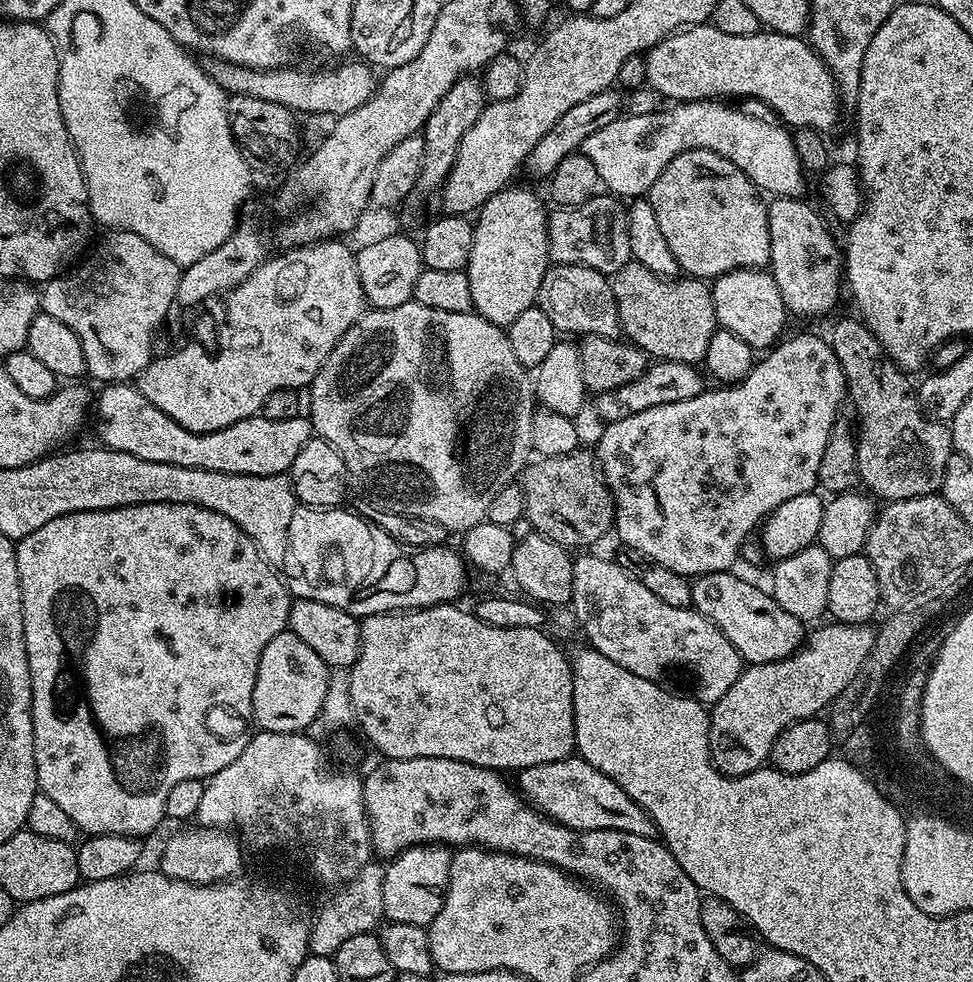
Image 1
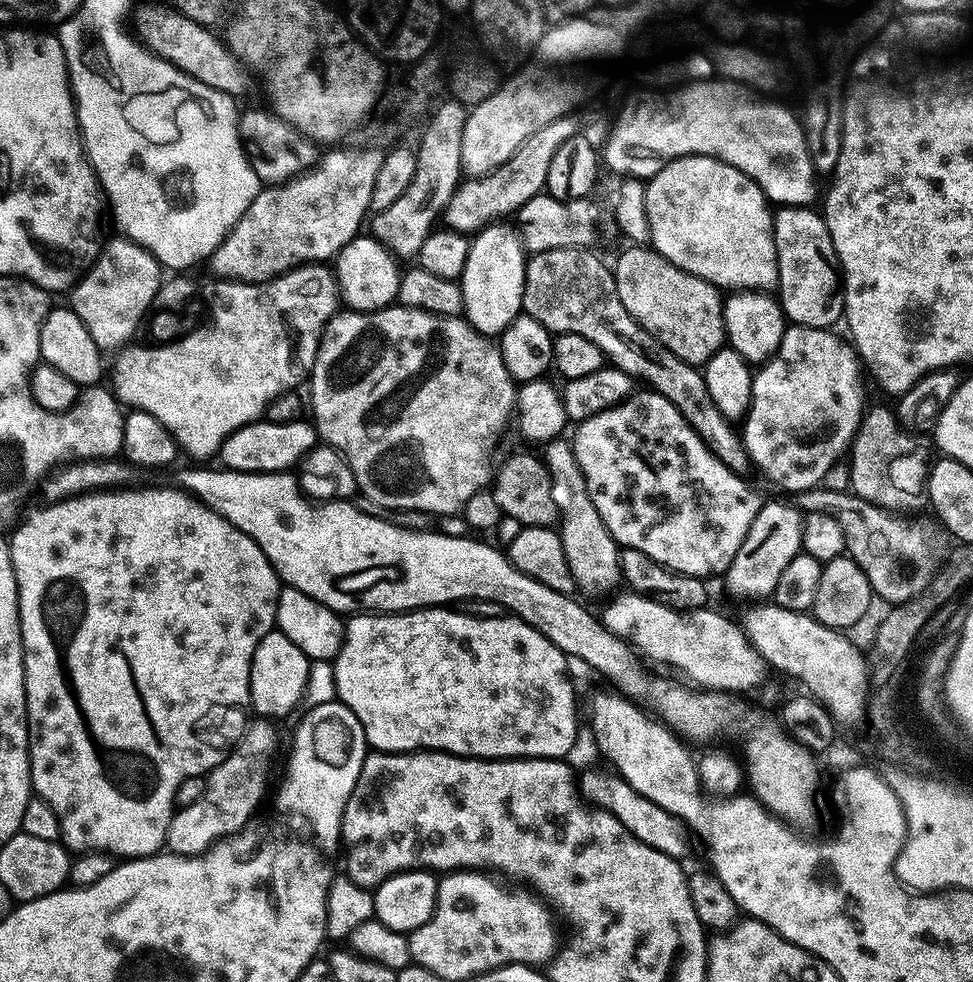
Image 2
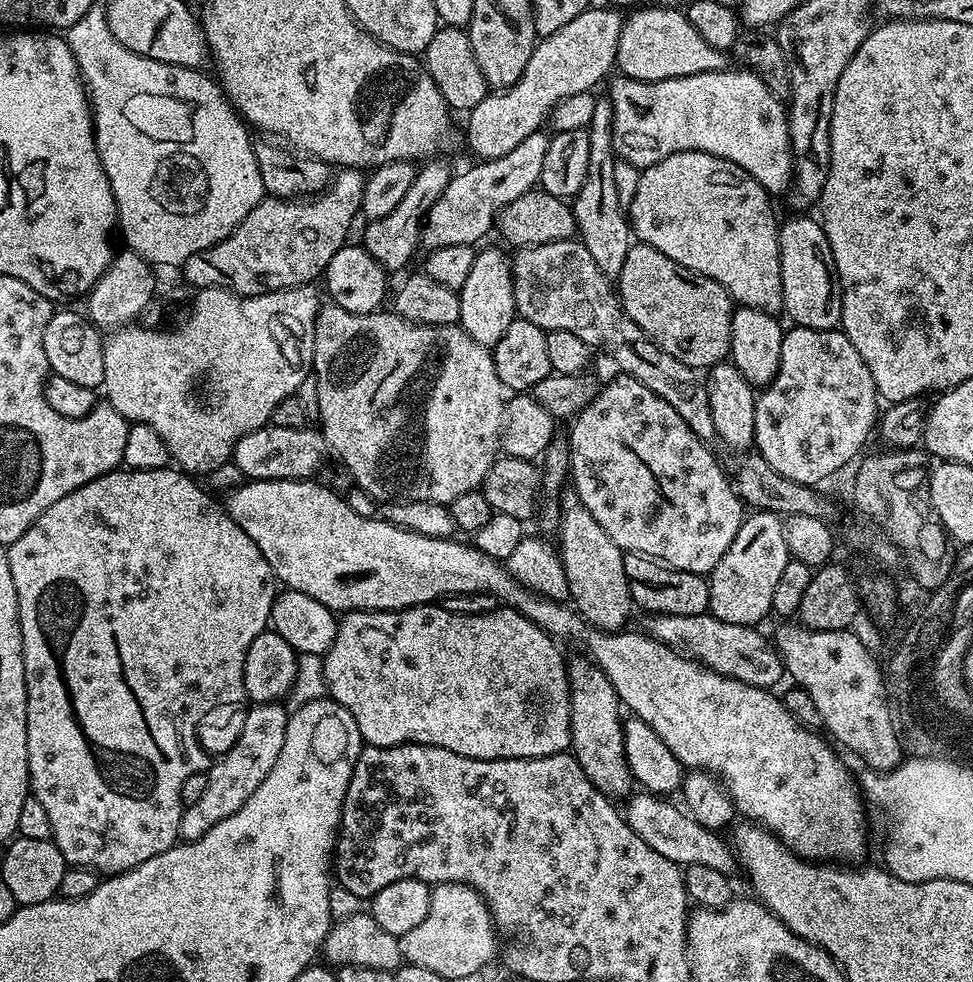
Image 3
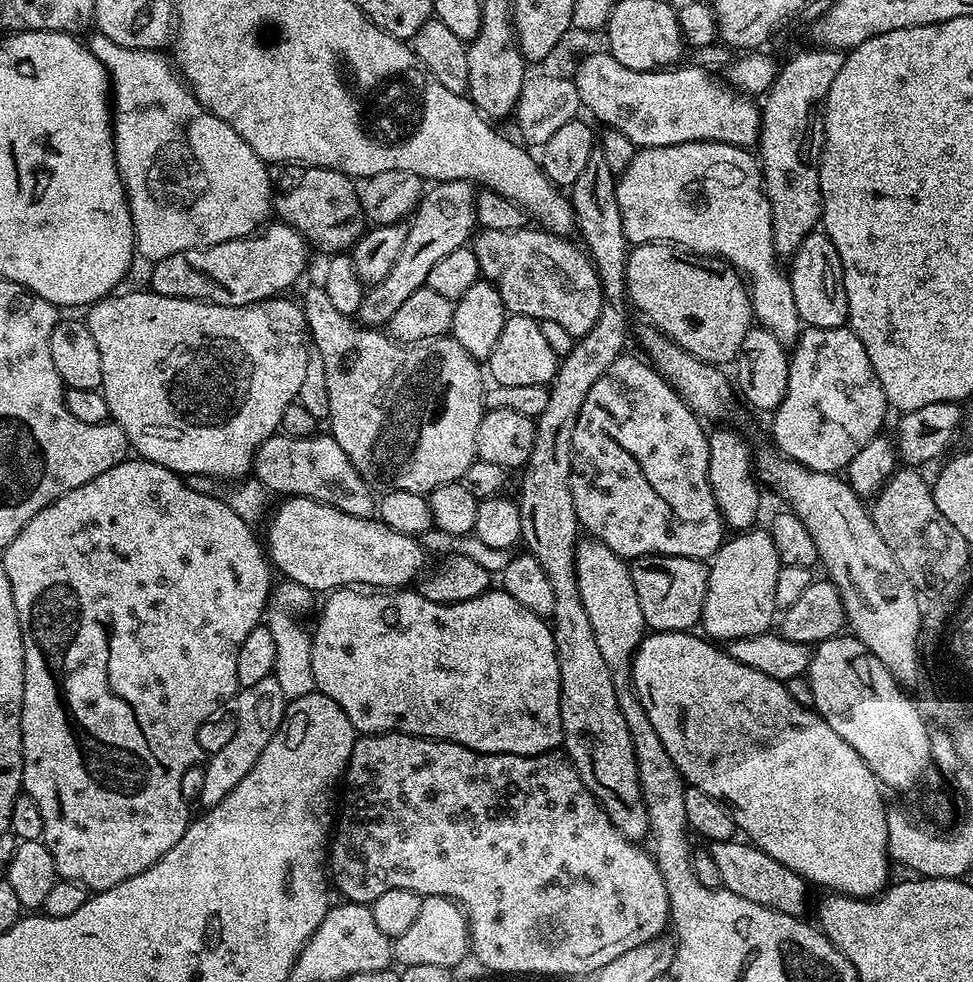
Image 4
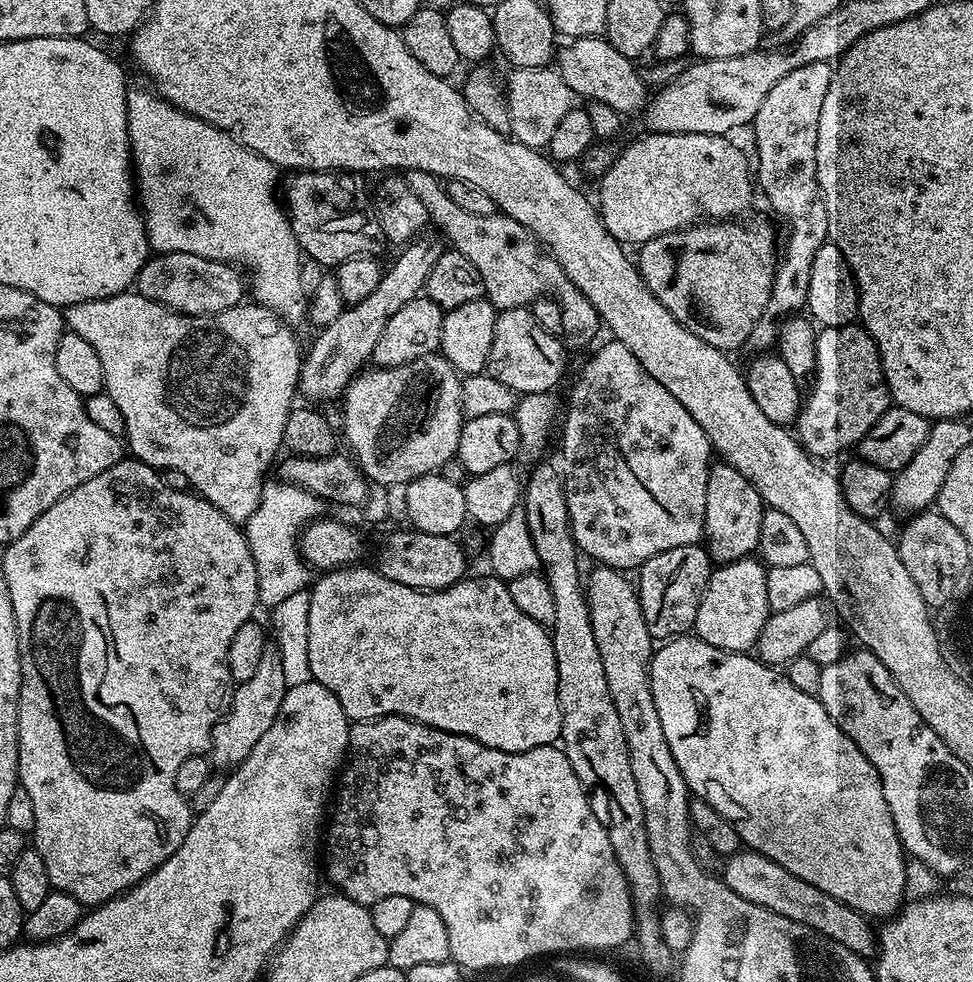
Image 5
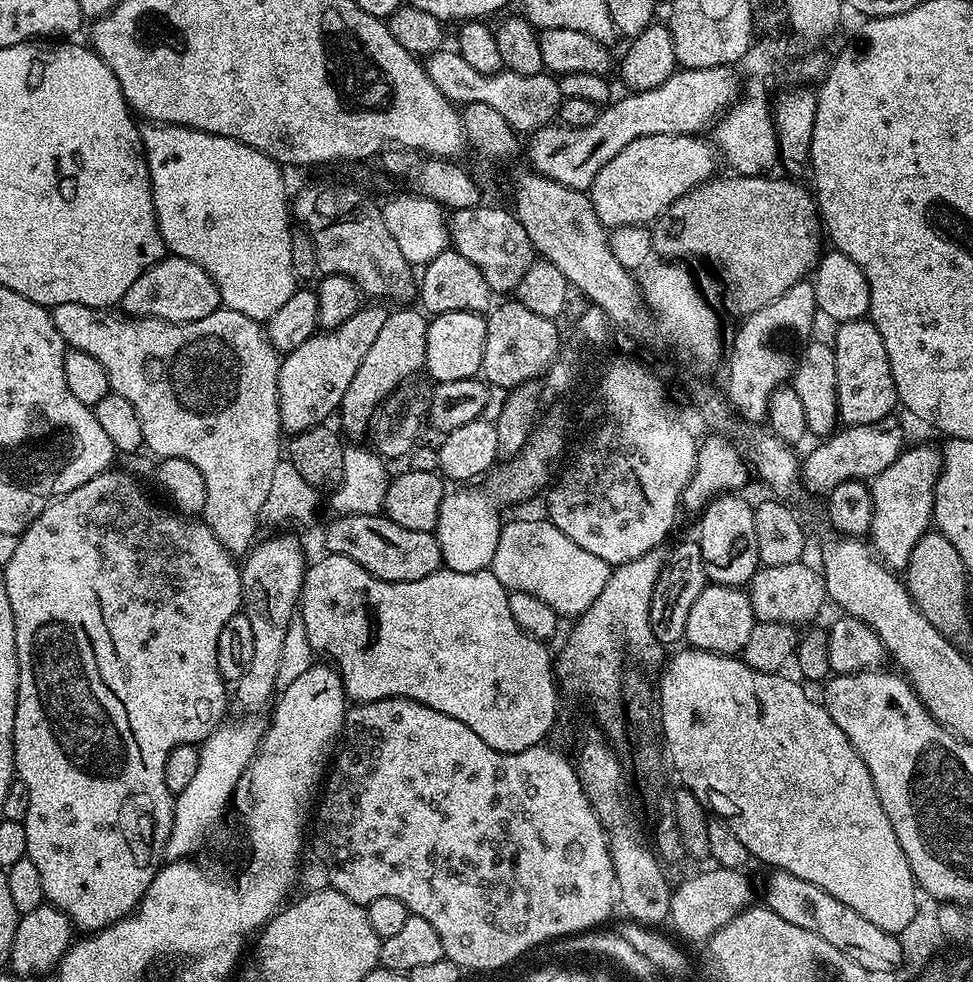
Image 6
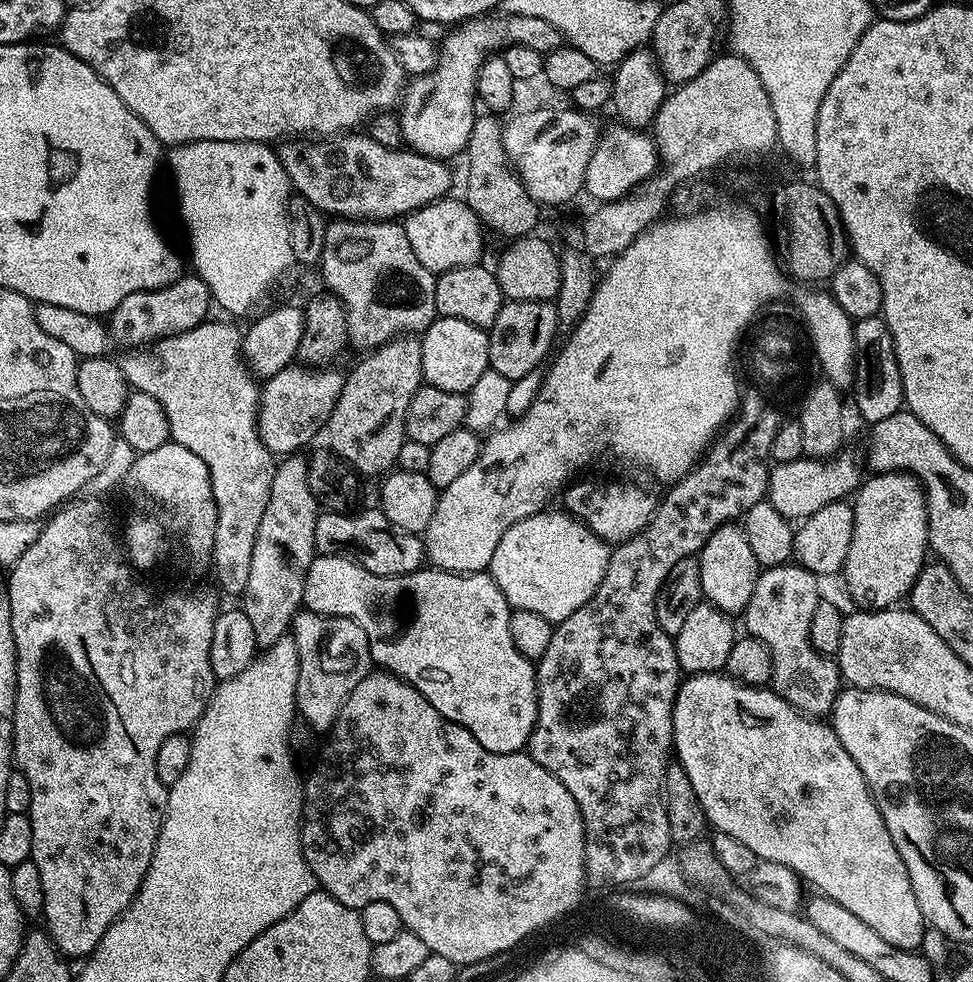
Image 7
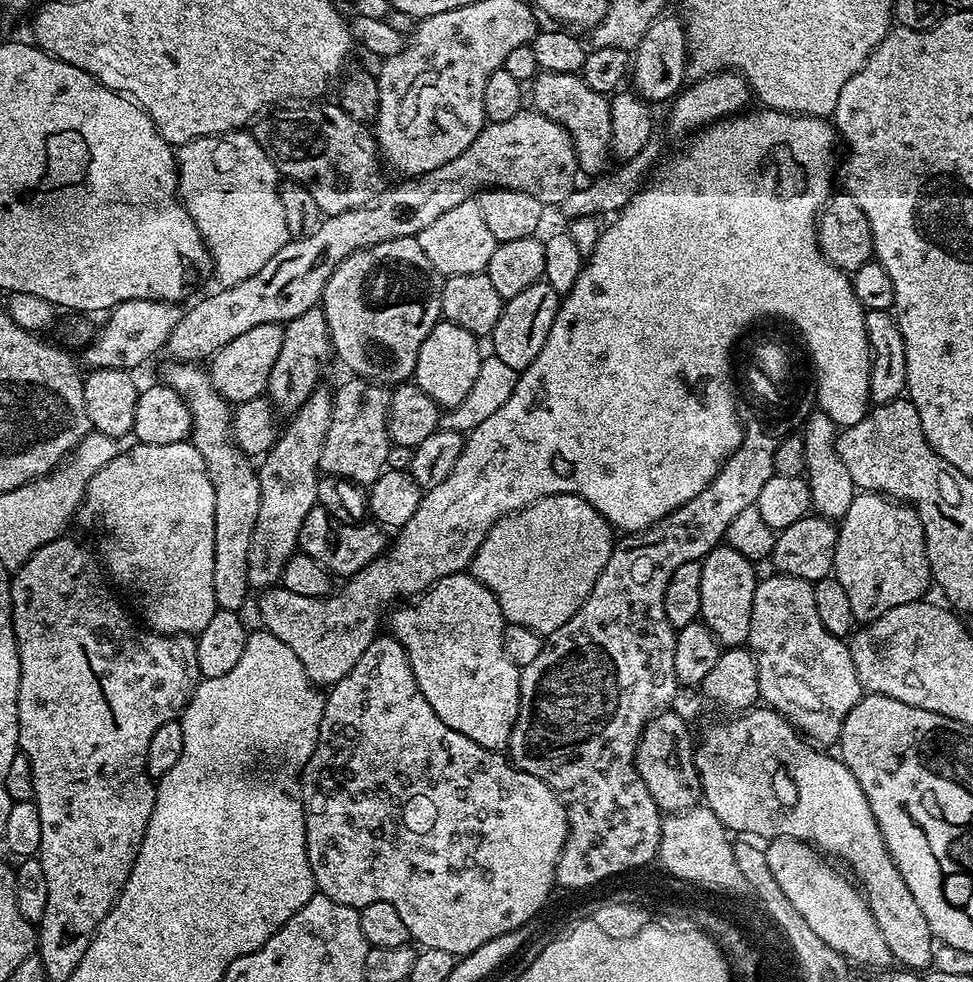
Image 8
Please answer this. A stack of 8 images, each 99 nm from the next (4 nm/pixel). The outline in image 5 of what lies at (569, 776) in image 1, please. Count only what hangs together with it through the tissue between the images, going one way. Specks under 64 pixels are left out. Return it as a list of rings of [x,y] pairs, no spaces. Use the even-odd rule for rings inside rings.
[[[741,850],[727,857],[722,864],[722,879],[738,898],[746,898],[746,902],[754,902],[766,910],[774,910],[774,914],[782,914],[782,918],[790,918],[802,926],[812,928],[818,934],[846,946],[854,954],[868,958],[877,951],[878,936],[870,925],[869,917],[858,910],[838,902],[826,890],[818,890],[818,886],[810,886],[802,878],[790,874],[778,862],[766,858],[761,852]]]

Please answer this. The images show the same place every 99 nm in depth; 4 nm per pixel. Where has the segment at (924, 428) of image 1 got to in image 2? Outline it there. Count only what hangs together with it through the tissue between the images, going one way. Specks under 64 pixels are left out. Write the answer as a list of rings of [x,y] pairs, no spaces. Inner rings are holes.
[[[891,407],[871,408],[861,415],[850,445],[851,491],[866,502],[890,512],[908,514],[913,511],[911,508],[925,507],[928,474],[934,460],[929,437],[901,424]]]

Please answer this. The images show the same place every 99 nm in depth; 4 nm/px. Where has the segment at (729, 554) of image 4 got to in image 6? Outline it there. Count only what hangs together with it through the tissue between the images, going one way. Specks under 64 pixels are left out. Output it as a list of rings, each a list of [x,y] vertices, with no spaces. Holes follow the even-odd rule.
[[[705,583],[702,594],[690,606],[690,618],[686,618],[684,640],[687,647],[713,652],[719,656],[736,656],[743,653],[750,630],[758,623],[747,591],[743,587],[731,588],[725,584]]]

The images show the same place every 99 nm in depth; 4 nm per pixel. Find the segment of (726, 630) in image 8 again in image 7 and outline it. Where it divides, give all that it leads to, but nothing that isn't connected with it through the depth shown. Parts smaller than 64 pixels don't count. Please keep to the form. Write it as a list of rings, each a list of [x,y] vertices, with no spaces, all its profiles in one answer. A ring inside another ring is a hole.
[[[729,522],[714,530],[700,549],[698,559],[703,599],[729,614],[743,613],[762,571],[758,558],[754,558],[754,550],[750,550],[750,542],[746,542],[743,527]]]

